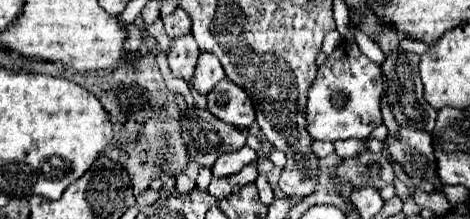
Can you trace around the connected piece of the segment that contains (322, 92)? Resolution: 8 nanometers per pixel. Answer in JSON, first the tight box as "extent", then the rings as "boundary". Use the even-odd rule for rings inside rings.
{"extent":[306,42,382,140],"boundary":[[[342,42],[318,68],[316,80],[308,92],[306,102],[306,132],[312,140],[348,140],[368,138],[370,132],[382,124],[380,114],[382,70],[376,62],[364,56],[358,44]]]}

